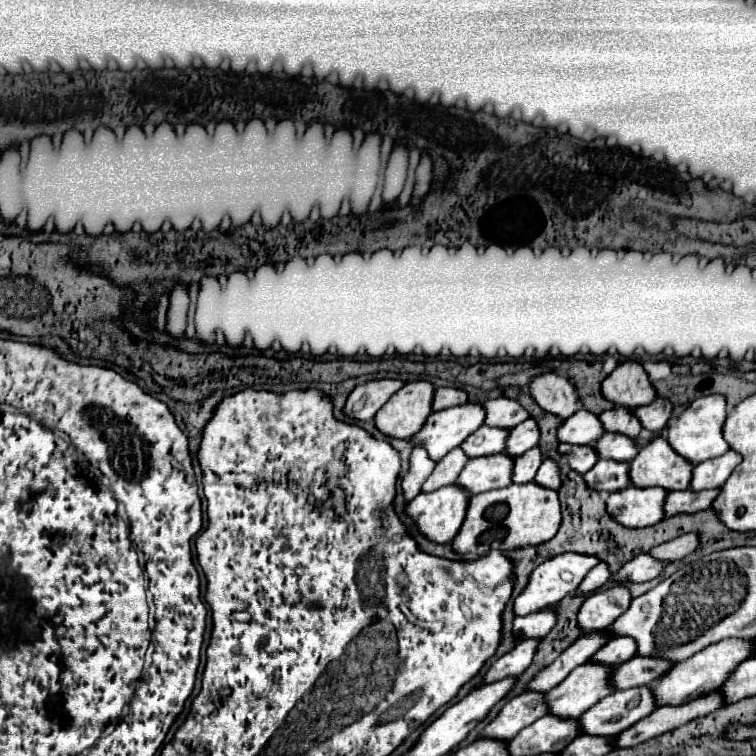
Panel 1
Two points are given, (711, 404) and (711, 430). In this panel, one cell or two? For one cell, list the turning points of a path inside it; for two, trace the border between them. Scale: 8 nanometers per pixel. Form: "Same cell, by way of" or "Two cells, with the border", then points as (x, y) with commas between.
Same cell, by way of (711, 421)

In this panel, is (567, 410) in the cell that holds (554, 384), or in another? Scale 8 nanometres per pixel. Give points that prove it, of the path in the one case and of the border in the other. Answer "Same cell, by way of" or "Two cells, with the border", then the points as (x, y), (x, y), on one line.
Same cell, by way of (561, 398)

